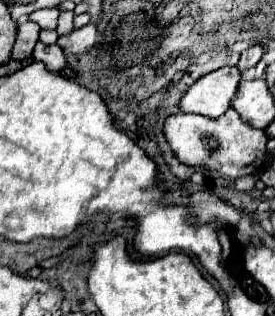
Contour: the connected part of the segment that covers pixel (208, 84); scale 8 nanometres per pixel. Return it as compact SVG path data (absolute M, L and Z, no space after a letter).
M223 66L197 78L179 100L181 112L219 118L219 114L231 108L231 100L235 96L239 80L241 74L235 66Z

